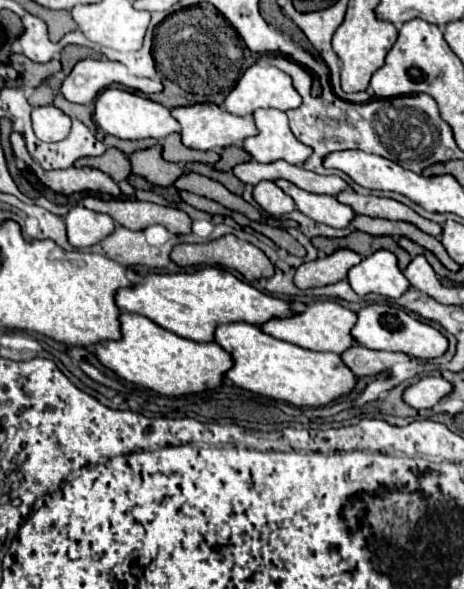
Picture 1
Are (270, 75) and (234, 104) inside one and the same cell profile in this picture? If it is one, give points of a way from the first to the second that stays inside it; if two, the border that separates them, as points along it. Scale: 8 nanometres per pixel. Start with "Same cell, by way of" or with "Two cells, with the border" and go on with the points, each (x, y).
Same cell, by way of (251, 91)

